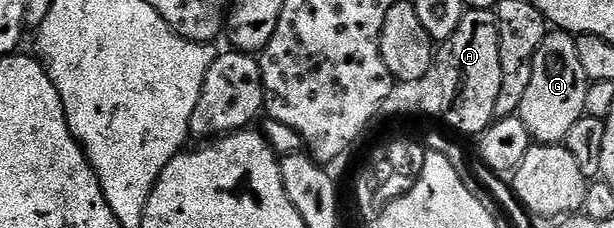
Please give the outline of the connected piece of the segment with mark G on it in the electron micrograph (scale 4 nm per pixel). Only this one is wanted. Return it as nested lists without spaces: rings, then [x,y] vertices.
[[[562,30],[548,31],[547,36],[537,46],[537,54],[533,58],[533,78],[529,78],[529,90],[525,90],[525,98],[521,98],[521,106],[517,115],[529,130],[532,141],[536,144],[563,144],[569,130],[585,114],[585,94],[588,78],[581,67],[581,58],[577,58],[576,37]]]

